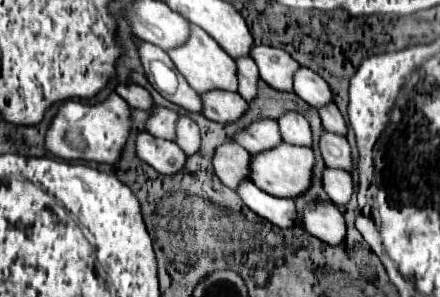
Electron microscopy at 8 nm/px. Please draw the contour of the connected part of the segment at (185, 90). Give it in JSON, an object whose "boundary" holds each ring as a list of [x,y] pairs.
{"boundary":[[[181,74],[177,76],[179,76],[179,88],[175,96],[169,96],[169,94],[163,94],[163,96],[191,114],[201,114],[201,96],[187,84],[187,80],[181,80]]]}

